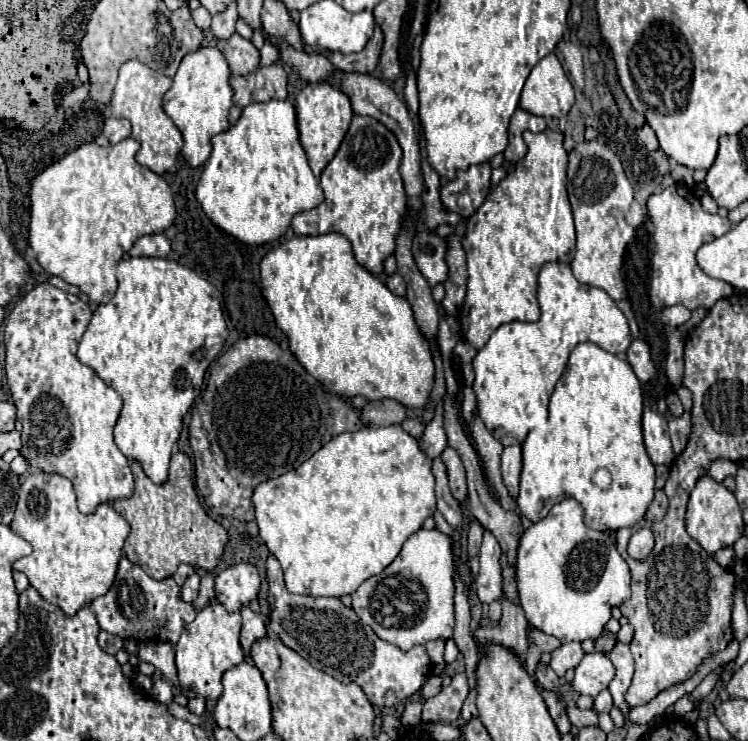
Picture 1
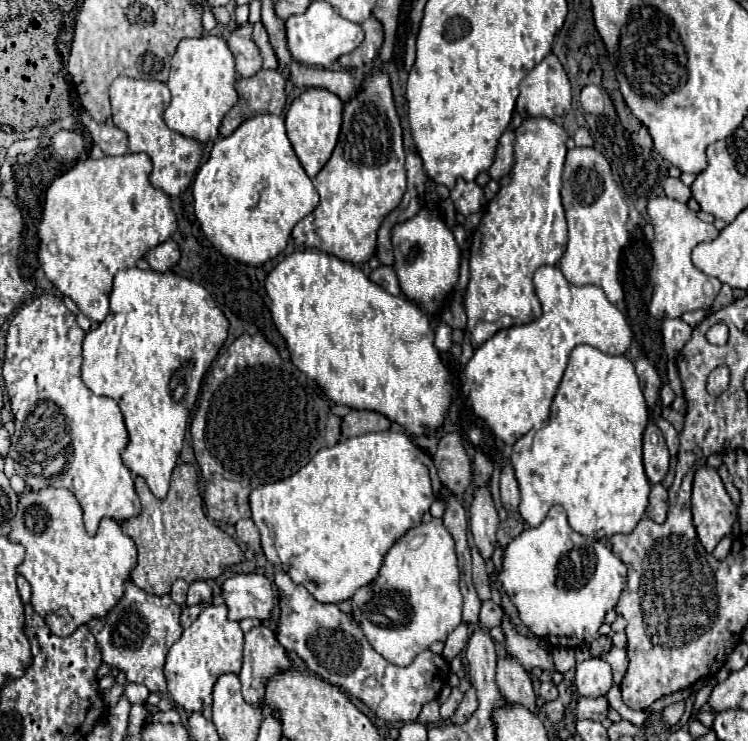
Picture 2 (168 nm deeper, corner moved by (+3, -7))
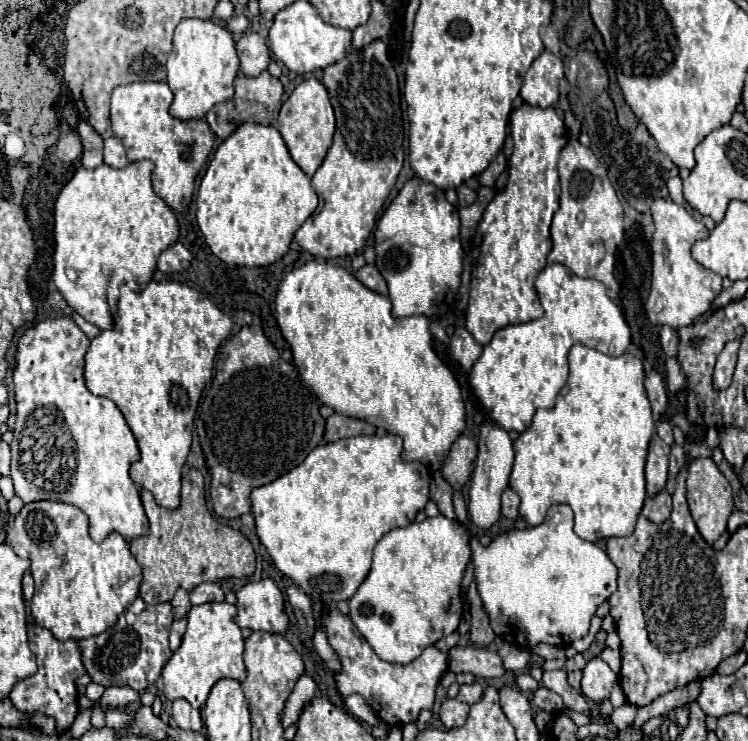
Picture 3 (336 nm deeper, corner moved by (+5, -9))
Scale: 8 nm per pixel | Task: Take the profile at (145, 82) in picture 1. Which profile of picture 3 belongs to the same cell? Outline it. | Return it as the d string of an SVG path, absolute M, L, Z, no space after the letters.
M133 82L117 86L111 94L111 126L113 134L123 142L127 158L153 160L153 188L173 210L183 210L195 190L195 178L209 162L213 150L213 134L207 120L181 122L169 116L173 94L165 82Z

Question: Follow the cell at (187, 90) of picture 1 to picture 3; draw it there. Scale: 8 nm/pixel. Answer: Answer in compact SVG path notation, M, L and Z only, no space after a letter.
M187 18L175 28L173 50L167 60L167 84L173 92L169 114L177 120L201 120L217 104L233 96L233 80L239 70L235 42L229 30L211 20Z

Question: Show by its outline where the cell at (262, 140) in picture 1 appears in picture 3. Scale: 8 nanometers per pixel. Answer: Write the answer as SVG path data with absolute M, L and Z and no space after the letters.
M247 122L241 124L215 150L209 168L199 184L195 204L197 204L197 224L211 252L227 264L255 268L273 264L289 250L293 234L317 208L317 194L311 188L305 172L293 162L279 130L275 126Z

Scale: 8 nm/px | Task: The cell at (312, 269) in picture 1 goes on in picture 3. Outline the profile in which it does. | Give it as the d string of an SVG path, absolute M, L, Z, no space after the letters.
M317 260L281 278L275 294L275 312L281 334L291 346L293 364L303 382L325 406L331 406L337 414L367 420L377 428L385 428L389 434L401 436L405 440L405 460L417 460L429 464L431 470L439 470L449 446L465 428L465 404L455 376L431 346L427 316L395 318L387 296L369 290L345 268Z

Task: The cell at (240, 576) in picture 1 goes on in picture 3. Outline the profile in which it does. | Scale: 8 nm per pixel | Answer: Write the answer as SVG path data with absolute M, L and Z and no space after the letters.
M273 580L247 582L237 592L237 616L235 624L251 630L283 632L289 626L289 616L285 614L283 594Z

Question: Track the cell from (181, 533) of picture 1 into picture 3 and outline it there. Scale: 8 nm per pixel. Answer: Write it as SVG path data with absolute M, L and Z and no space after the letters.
M187 468L181 480L181 504L175 510L161 508L149 490L141 490L141 502L149 518L149 532L129 542L131 554L143 568L139 596L149 604L169 602L177 588L191 590L201 582L219 582L225 578L251 576L255 570L255 552L249 540L213 520L205 502L205 480L197 468Z

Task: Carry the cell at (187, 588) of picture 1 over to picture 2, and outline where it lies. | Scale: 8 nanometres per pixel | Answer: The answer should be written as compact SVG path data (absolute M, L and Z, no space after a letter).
M193 582L187 592L187 606L193 604L211 604L213 600L213 590L207 582Z

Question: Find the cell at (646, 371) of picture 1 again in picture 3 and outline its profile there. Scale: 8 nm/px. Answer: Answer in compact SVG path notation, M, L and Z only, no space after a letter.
M651 370L651 372L645 374L645 390L647 390L647 398L651 402L653 416L655 416L655 420L659 420L659 416L667 408L667 392L665 392L663 378L655 370Z

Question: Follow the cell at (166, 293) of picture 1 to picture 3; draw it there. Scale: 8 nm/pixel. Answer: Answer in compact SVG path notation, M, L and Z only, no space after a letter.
M151 280L141 292L129 290L127 284L121 284L113 326L101 330L101 334L91 340L85 354L85 384L89 392L113 400L135 434L141 456L131 464L131 480L139 488L147 488L163 508L179 506L181 468L191 448L191 428L197 404L211 378L217 350L231 332L231 326L233 322L209 298L203 298L199 290L189 288L187 284Z

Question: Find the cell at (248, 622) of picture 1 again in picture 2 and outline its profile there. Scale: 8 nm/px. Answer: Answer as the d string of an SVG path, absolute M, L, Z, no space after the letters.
M255 626L245 634L243 668L239 672L243 696L251 706L265 704L265 682L293 664L287 650L277 642L277 636L267 626Z

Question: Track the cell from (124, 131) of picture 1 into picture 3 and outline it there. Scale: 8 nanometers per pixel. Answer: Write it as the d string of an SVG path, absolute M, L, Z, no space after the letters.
M111 136L111 138L105 140L105 152L103 152L103 156L105 156L105 164L111 166L111 168L123 168L123 166L129 164L121 140L115 138L115 136Z

